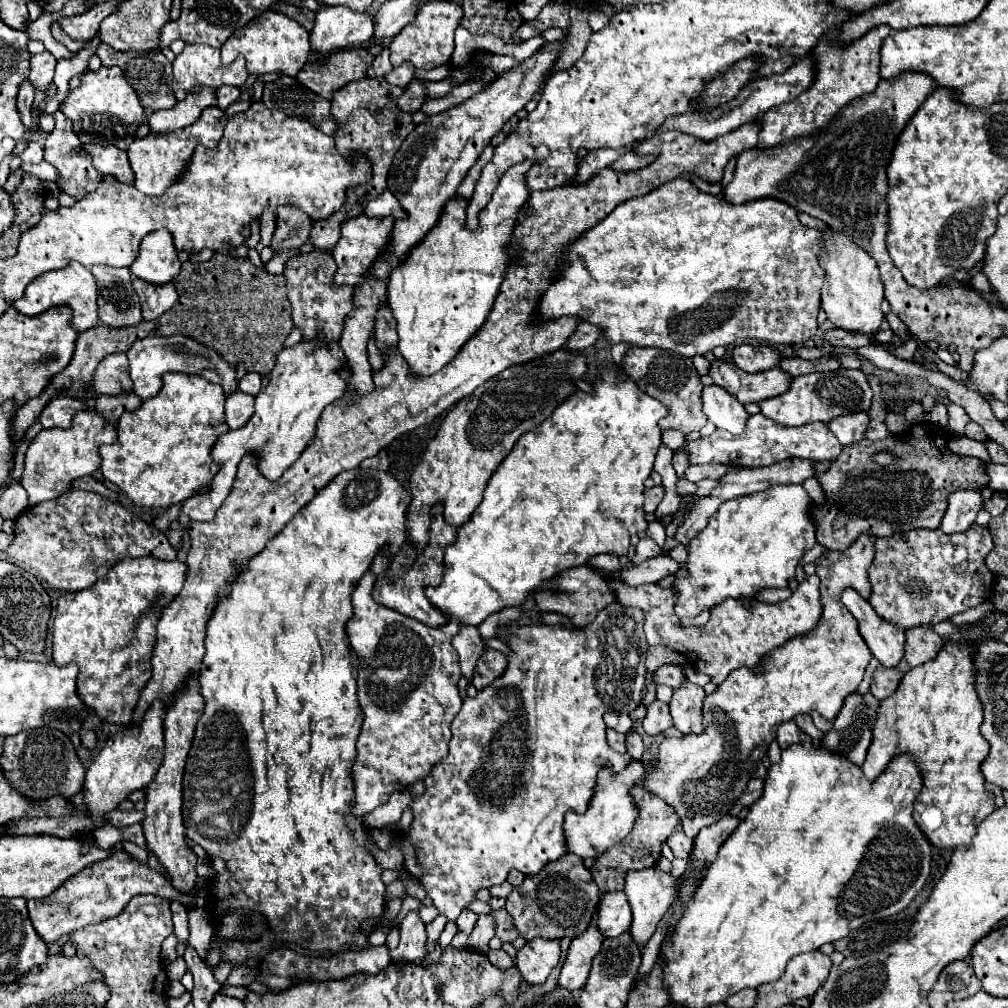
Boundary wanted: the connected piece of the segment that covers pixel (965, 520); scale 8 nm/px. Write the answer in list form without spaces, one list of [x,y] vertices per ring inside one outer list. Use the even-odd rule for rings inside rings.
[[[958,489],[948,497],[948,511],[940,523],[940,531],[946,535],[966,531],[974,521],[978,511],[982,509],[980,491]]]

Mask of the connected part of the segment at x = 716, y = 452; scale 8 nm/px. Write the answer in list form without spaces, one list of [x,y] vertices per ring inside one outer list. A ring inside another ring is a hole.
[[[762,413],[752,415],[746,423],[744,435],[732,435],[728,431],[716,429],[710,437],[700,437],[684,447],[690,455],[690,463],[732,463],[740,467],[762,467],[762,465],[774,465],[790,457],[802,457],[802,459],[836,459],[840,455],[840,441],[836,441],[836,435],[830,433],[826,423],[808,423],[802,427],[786,427],[780,425]]]

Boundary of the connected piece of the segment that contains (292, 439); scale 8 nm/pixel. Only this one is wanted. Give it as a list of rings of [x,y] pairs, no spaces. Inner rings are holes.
[[[314,341],[314,343],[298,343],[294,347],[288,347],[288,349],[282,349],[276,357],[276,367],[272,369],[270,373],[270,383],[256,395],[256,411],[254,415],[250,417],[250,421],[236,429],[236,431],[228,431],[224,435],[218,437],[216,445],[212,447],[210,455],[212,459],[216,459],[216,463],[220,463],[220,471],[216,473],[216,477],[212,479],[210,483],[210,489],[206,493],[198,493],[194,497],[190,497],[188,501],[182,503],[182,513],[190,517],[190,521],[212,521],[214,513],[222,505],[222,501],[228,497],[230,493],[230,487],[232,487],[232,481],[234,481],[234,475],[236,475],[236,467],[238,467],[238,461],[246,455],[246,453],[252,453],[252,457],[256,459],[256,467],[260,469],[260,473],[268,479],[268,481],[276,481],[296,459],[298,455],[304,451],[304,447],[310,443],[310,439],[314,437],[314,431],[316,431],[316,421],[320,417],[320,413],[324,411],[324,407],[336,399],[340,399],[344,395],[344,389],[346,389],[346,381],[336,375],[336,371],[344,365],[344,355],[340,351],[338,345],[330,345],[330,347],[324,347],[320,341]]]

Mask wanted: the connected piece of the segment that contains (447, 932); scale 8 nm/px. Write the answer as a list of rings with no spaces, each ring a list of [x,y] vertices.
[[[448,921],[439,938],[439,944],[442,951],[444,951],[445,948],[451,943],[453,937],[457,932],[458,928],[456,924],[452,921]]]

